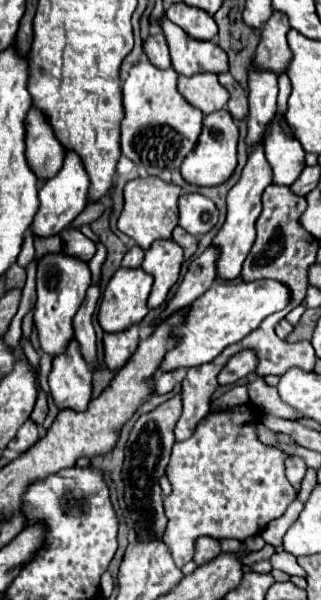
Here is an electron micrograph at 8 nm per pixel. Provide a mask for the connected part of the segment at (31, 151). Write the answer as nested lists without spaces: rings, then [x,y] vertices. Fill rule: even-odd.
[[[36,108],[28,110],[24,126],[26,126],[26,162],[30,170],[36,174],[36,178],[50,180],[62,168],[64,162],[62,144],[56,142],[50,124]]]

